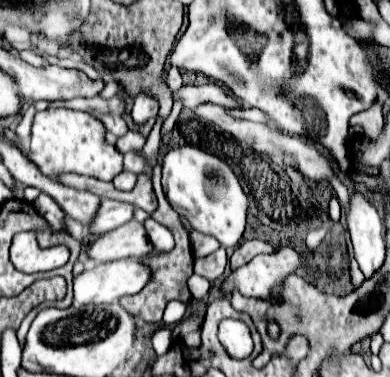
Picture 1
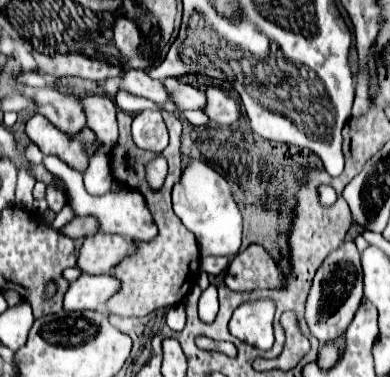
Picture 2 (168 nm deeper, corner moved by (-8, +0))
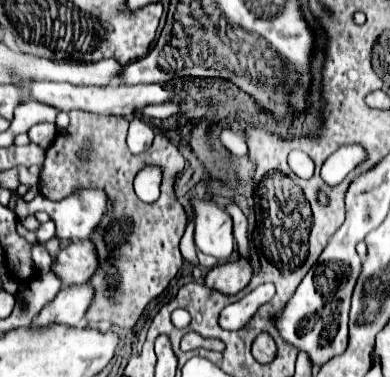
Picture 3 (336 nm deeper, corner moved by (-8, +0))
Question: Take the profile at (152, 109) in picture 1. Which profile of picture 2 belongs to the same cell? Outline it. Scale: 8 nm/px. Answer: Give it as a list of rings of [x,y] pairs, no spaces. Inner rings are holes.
[[[140,111],[132,121],[132,139],[136,147],[160,155],[168,145],[168,131],[160,111]]]

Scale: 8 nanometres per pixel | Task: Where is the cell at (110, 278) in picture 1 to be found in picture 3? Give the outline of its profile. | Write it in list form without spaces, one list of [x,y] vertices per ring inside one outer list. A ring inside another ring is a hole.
[[[90,283],[70,285],[70,289],[60,289],[60,293],[38,313],[34,325],[46,327],[52,323],[62,323],[78,327],[82,325],[82,319],[88,307],[92,305],[92,297],[94,297],[94,287]]]

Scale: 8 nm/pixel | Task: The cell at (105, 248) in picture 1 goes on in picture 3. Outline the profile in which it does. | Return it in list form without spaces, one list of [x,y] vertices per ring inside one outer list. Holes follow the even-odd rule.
[[[90,239],[72,243],[58,253],[52,271],[62,279],[62,285],[80,285],[88,283],[98,269],[96,243]]]

